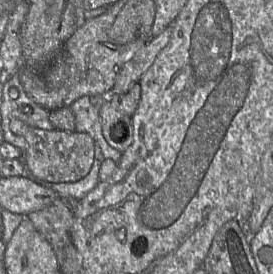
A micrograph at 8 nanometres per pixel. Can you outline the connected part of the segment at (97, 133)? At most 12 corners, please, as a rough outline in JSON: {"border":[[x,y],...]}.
{"border":[[90,96],[70,106],[75,131],[88,133],[107,159],[117,164],[122,153],[102,134],[99,109]]}

